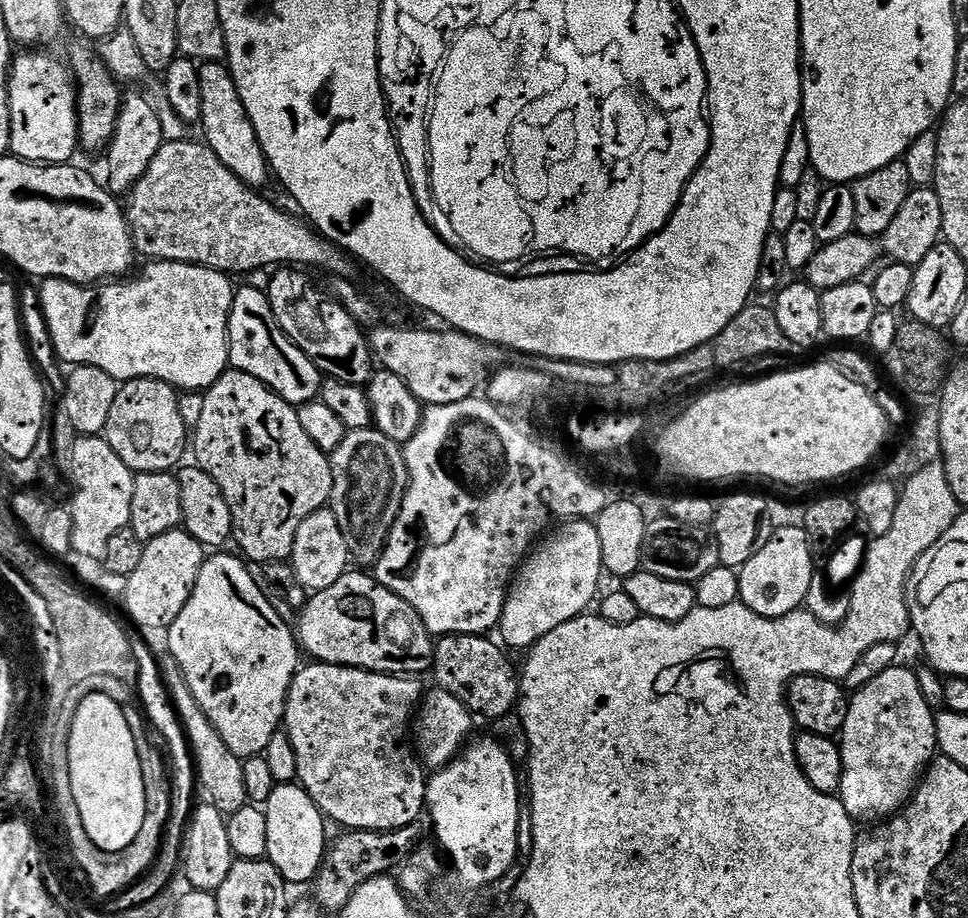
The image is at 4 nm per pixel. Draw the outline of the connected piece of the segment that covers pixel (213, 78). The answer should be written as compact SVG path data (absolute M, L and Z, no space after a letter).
M224 62L201 63L199 69L202 82L202 114L199 123L204 124L203 139L242 183L257 190L263 189L262 186L267 182L268 176L270 180L268 159L258 142L254 122L250 122L250 114L246 114L246 106L238 94L232 69Z

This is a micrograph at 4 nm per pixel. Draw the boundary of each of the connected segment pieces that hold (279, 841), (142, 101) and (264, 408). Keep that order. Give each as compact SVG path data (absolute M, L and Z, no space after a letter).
M299 783L278 784L274 794L270 794L264 813L268 847L266 859L276 867L278 874L282 874L282 878L289 885L304 884L307 880L308 883L315 881L316 875L320 873L320 863L324 861L329 840L324 833L326 817L312 801L310 794L306 794L306 790Z
M128 89L123 93L119 120L115 133L106 149L108 155L108 180L106 187L113 196L120 198L127 195L132 187L141 180L149 169L154 155L165 143L159 109L140 92Z
M224 372L204 392L202 418L198 418L190 444L196 447L195 463L224 491L232 511L232 540L253 565L287 561L293 555L299 526L332 499L332 461L302 430L299 411L245 372Z

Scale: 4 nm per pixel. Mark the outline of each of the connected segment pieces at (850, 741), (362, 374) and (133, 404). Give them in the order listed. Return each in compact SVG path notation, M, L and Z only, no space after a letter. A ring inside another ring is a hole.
M897 666L886 670L884 674L878 674L874 682L865 684L859 689L851 697L846 722L843 731L839 733L838 743L844 763L838 799L846 806L853 821L883 822L895 816L912 799L918 781L928 771L929 764L938 752L936 716L926 698L922 698L922 686L918 686L916 672Z
M284 266L271 273L267 294L278 326L306 355L315 358L316 367L325 377L367 385L374 375L374 357L365 329L350 318L348 311L335 298L311 288L303 275L307 276L292 266ZM320 348L324 348L328 357L318 355Z
M155 378L129 380L121 387L102 435L110 450L114 450L114 454L118 454L134 474L172 472L181 463L184 444L186 448L190 440L190 430L182 422L177 389Z

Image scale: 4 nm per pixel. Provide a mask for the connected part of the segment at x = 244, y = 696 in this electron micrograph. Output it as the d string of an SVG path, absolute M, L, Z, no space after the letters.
M212 554L205 559L190 602L182 606L182 614L166 629L166 650L178 662L198 706L202 706L214 730L218 730L222 742L236 756L247 758L261 755L270 746L270 738L281 731L288 691L302 667L302 649L293 625L279 616L254 582L251 567L239 555L220 555L224 554Z

